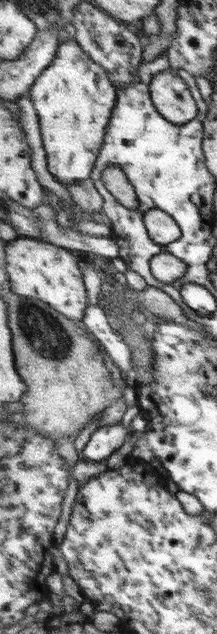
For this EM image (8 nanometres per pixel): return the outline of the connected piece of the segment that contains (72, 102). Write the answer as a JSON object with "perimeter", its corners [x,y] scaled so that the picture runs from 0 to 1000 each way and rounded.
{"perimeter":[[[341,60],[281,69],[258,95],[171,123],[138,150],[194,189],[189,202],[203,208],[230,271],[272,287],[313,293],[424,282],[493,219],[512,186],[548,162],[544,139],[516,126],[512,114],[438,96],[401,77]]]}

